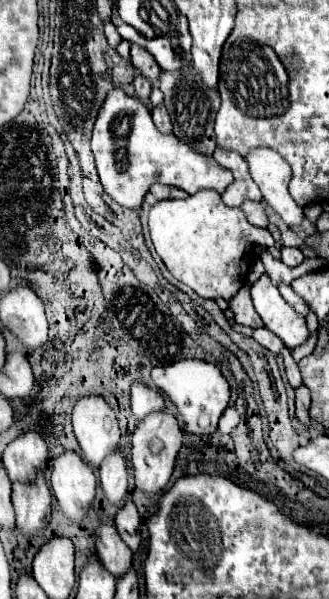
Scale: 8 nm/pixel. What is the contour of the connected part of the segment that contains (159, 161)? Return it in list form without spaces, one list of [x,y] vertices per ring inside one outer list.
[[[120,88],[110,92],[96,118],[92,152],[104,192],[124,208],[140,208],[150,184],[154,182],[176,186],[188,194],[200,190],[216,190],[222,194],[234,180],[232,172],[218,166],[214,158],[198,154],[174,134],[160,134],[152,122],[150,110]]]

